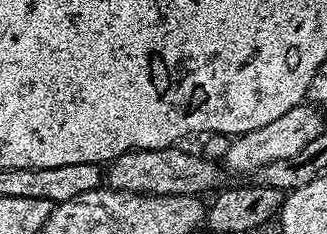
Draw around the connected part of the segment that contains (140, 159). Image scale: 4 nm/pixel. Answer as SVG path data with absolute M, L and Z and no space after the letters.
M177 146L158 150L128 150L126 154L121 154L108 163L107 186L112 190L139 194L201 196L204 195L204 190L216 191L222 185L220 182L224 180L226 174L220 161L212 162L209 158L200 158L201 156L200 153L190 152Z

